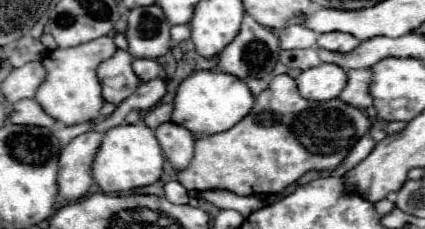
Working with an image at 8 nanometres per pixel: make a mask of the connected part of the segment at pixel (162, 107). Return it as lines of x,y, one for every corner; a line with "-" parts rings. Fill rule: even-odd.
158,104
156,108
148,110
148,114
144,116
144,124
148,128
156,128
156,126
168,122
170,116
172,116
172,104

